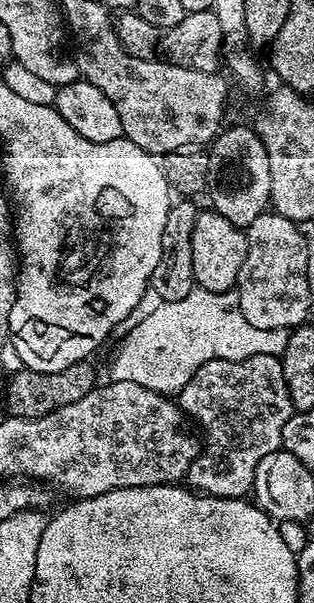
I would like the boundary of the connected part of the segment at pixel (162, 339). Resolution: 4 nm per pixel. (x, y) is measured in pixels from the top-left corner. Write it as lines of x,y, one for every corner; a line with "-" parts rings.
198,288
191,290
189,296
181,300
163,302
151,315
145,316
133,332
118,339
119,347
115,350
115,359
111,362
110,377
116,382
141,384
141,388
149,388
158,394
178,395
179,391
189,384
189,380
209,360
245,360
249,356
281,356
285,352
285,344
289,344
291,330
285,328
257,328
245,320
245,312
241,312
239,295
235,292
209,292

